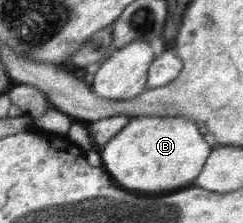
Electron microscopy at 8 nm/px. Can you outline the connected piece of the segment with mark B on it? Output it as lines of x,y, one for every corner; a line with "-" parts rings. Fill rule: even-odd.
179,116
131,117
125,128
98,148
101,166
127,190
167,192
192,186
212,151
197,125

